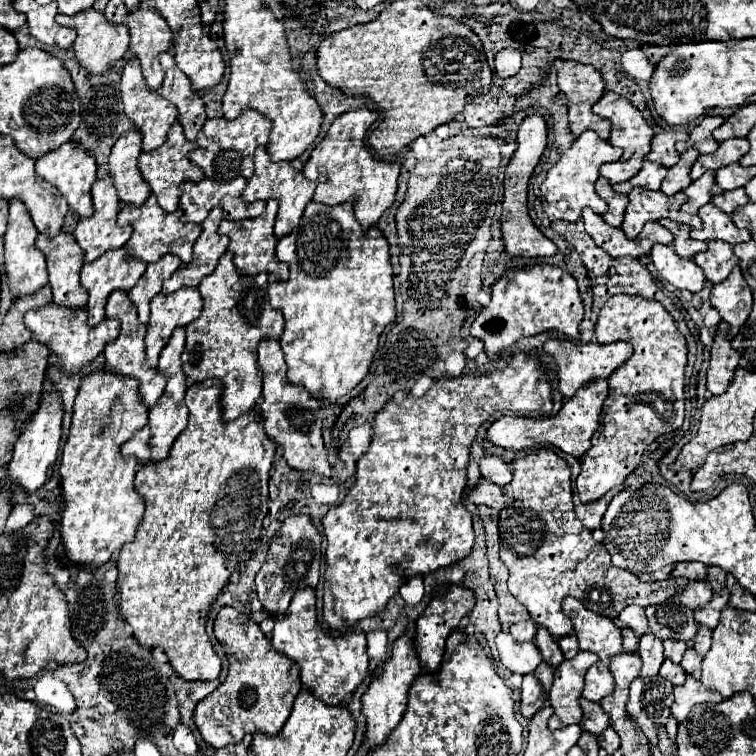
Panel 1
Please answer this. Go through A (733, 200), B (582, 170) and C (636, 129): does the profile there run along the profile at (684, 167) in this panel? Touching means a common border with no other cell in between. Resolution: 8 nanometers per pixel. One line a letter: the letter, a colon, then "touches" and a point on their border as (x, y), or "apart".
A: apart
B: apart
C: apart

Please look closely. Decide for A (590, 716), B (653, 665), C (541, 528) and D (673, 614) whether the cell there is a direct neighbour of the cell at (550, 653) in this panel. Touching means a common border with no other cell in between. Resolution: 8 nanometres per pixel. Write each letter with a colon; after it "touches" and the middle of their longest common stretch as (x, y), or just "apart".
A: apart
B: apart
C: touches (547, 630)
D: apart

